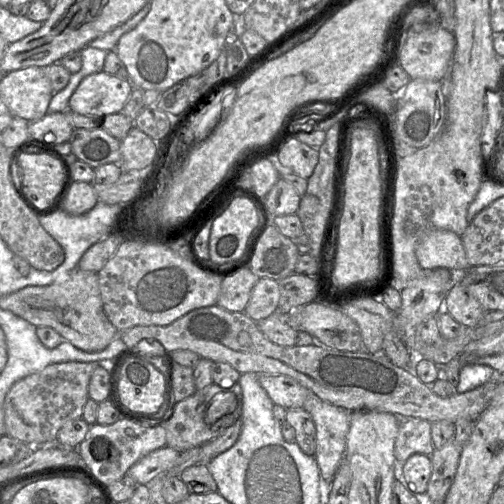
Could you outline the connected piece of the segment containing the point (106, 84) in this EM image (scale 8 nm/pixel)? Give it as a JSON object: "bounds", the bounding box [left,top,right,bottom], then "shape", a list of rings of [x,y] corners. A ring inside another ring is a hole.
{"bounds":[68,71,134,117],"shape":[[[101,71],[85,77],[69,99],[68,110],[105,117],[122,111],[134,89],[129,79]]]}

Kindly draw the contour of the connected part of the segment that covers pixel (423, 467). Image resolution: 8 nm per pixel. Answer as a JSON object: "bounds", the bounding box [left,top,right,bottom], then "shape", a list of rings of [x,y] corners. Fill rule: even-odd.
{"bounds":[397,454,432,495],"shape":[[[414,454],[398,470],[397,480],[405,484],[414,495],[426,493],[429,479],[432,474],[431,457],[423,454]]]}

